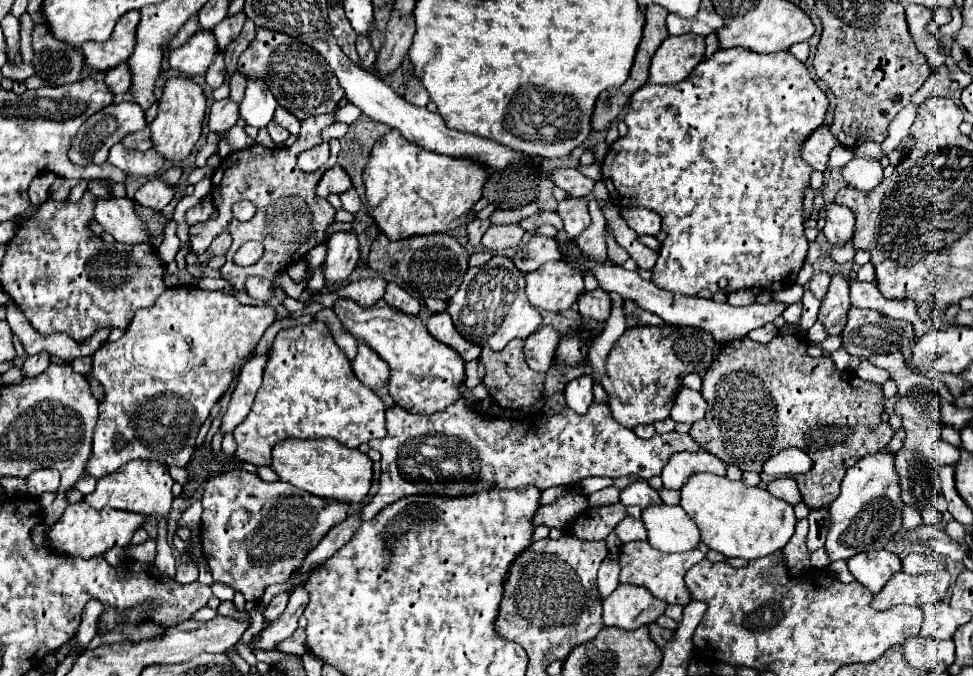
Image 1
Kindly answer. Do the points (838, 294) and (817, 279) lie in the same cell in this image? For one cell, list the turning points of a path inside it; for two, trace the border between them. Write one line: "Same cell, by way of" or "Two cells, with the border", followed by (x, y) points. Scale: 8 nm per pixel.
Two cells, with the border (821, 301), (826, 297), (826, 294), (828, 293), (831, 277)

